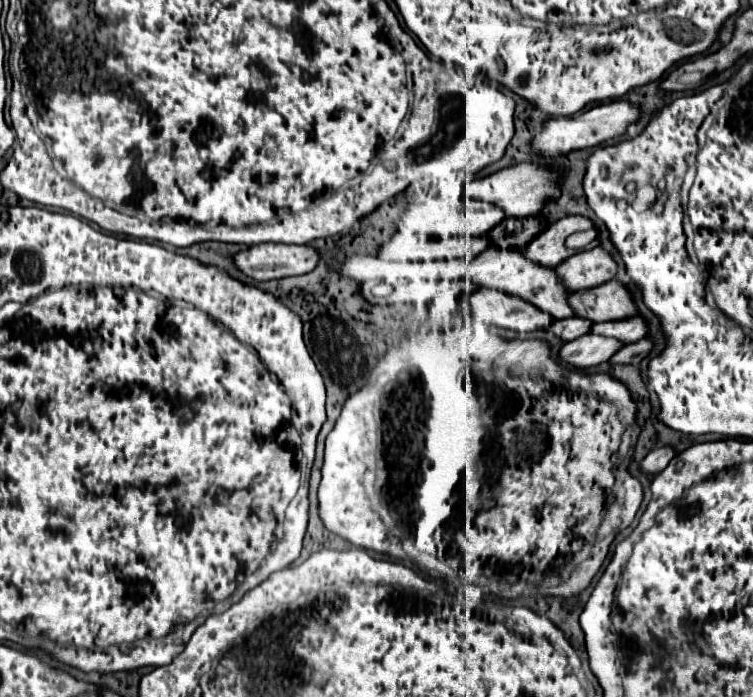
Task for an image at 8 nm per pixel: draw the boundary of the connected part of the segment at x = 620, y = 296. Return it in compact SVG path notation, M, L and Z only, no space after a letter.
M607 281L603 285L597 285L591 289L591 293L597 295L597 303L593 309L583 307L583 303L579 301L579 293L569 295L569 305L577 317L589 319L591 323L601 323L601 321L627 319L637 313L629 291L617 281Z

